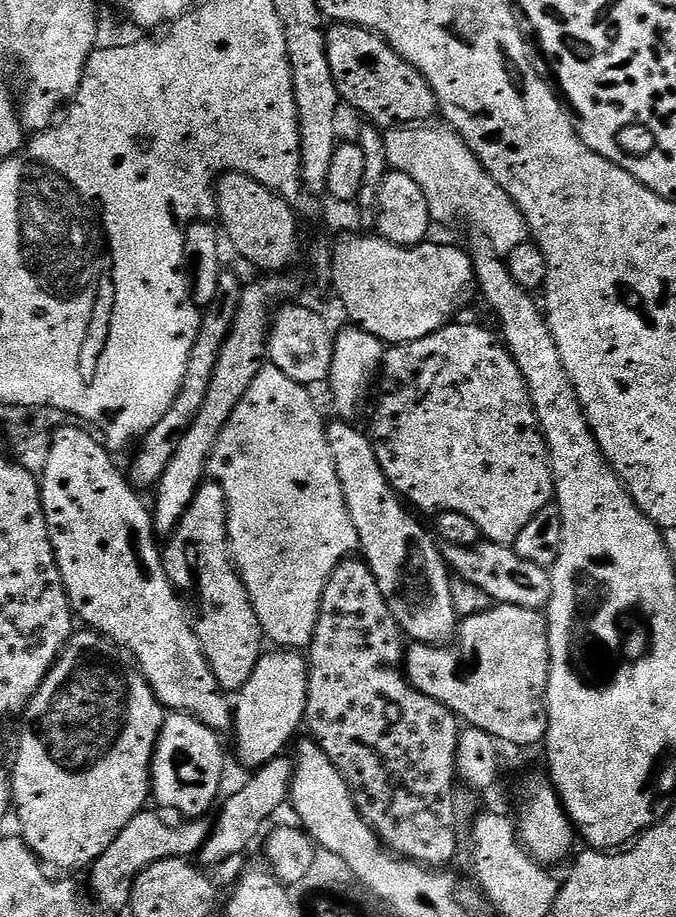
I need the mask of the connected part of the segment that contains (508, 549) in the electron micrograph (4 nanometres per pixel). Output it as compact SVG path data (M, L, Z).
M481 542L473 548L447 545L443 549L444 560L449 569L459 579L474 582L481 590L486 590L496 604L513 604L523 608L537 610L547 609L552 597L552 573L542 566L534 566L534 562L526 562L518 558L515 547L507 544Z

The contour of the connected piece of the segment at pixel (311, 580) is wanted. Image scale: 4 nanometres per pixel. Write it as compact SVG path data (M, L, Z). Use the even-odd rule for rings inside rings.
M271 366L261 368L255 382L250 386L250 390L246 390L242 402L238 402L230 422L222 430L222 434L208 459L207 475L215 483L222 486L222 490L228 499L228 538L236 571L239 572L240 581L244 583L250 594L250 602L258 614L258 622L262 626L265 637L271 643L272 640L276 643L273 645L284 650L304 650L311 644L316 623L320 617L320 603L324 597L328 579L332 577L336 567L344 560L349 559L360 546L358 530L354 528L354 522L350 518L350 510L346 506L346 498L336 473L336 463L332 457L332 445L326 431L326 420L320 417L320 412L316 409L316 404L312 401L312 396L308 392L311 391L305 385L286 378L286 374L282 374L282 370Z

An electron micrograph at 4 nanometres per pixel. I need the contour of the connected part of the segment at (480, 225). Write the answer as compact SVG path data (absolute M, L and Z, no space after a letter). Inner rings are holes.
M432 122L406 124L389 128L386 132L389 165L397 172L410 174L410 178L422 186L433 221L440 225L465 220L474 231L484 235L488 243L485 245L501 258L507 257L514 246L529 243L526 218L506 190L494 182L492 175L454 129L444 122L440 122L437 128L434 125Z

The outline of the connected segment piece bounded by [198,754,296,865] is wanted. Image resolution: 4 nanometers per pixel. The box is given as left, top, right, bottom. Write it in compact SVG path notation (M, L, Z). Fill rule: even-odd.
M284 754L275 756L269 764L264 764L259 770L253 771L249 775L252 777L228 801L225 799L219 805L220 817L217 818L216 824L214 820L208 833L208 840L198 853L201 865L224 864L227 860L242 855L259 838L260 831L262 836L269 827L268 819L275 814L276 808L282 807L283 804L285 807L289 803L296 766L289 757L288 760L286 757Z

